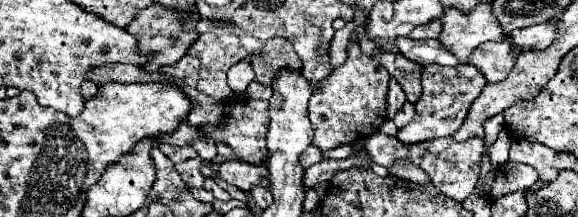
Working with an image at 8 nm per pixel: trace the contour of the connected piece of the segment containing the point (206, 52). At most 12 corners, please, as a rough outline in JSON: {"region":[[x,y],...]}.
{"region":[[224,28],[200,34],[188,54],[202,62],[196,88],[220,102],[234,92],[226,72],[248,58]]}

